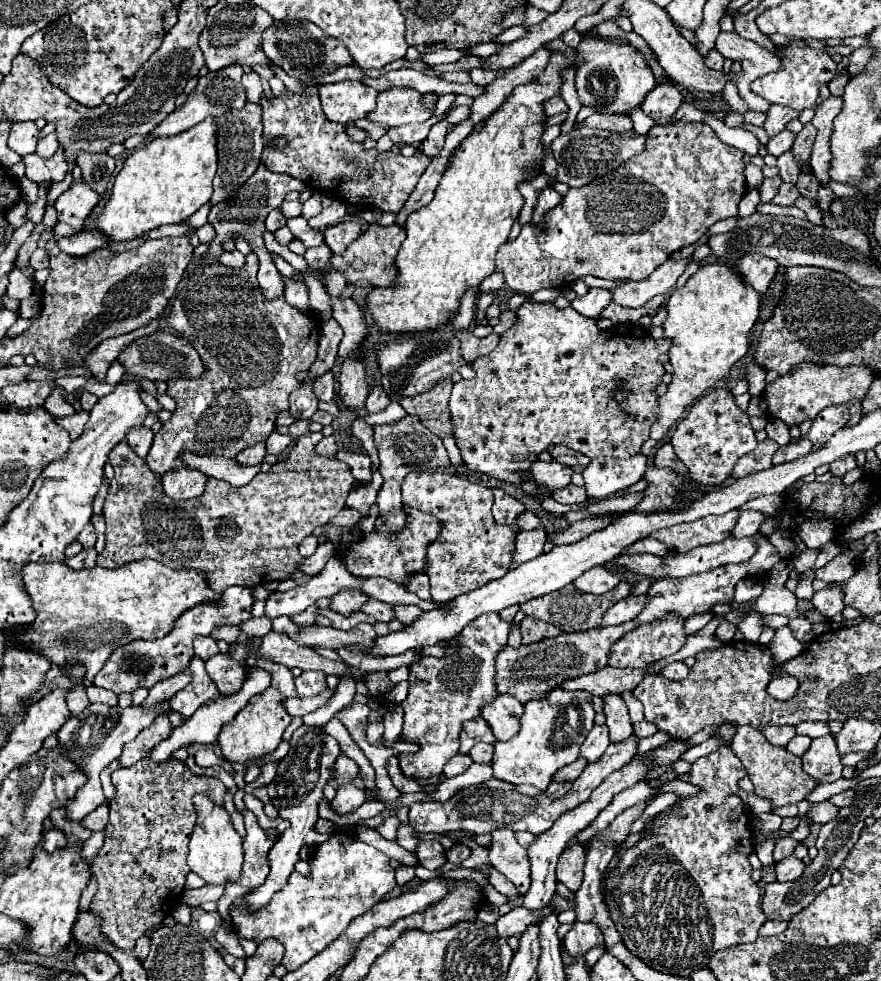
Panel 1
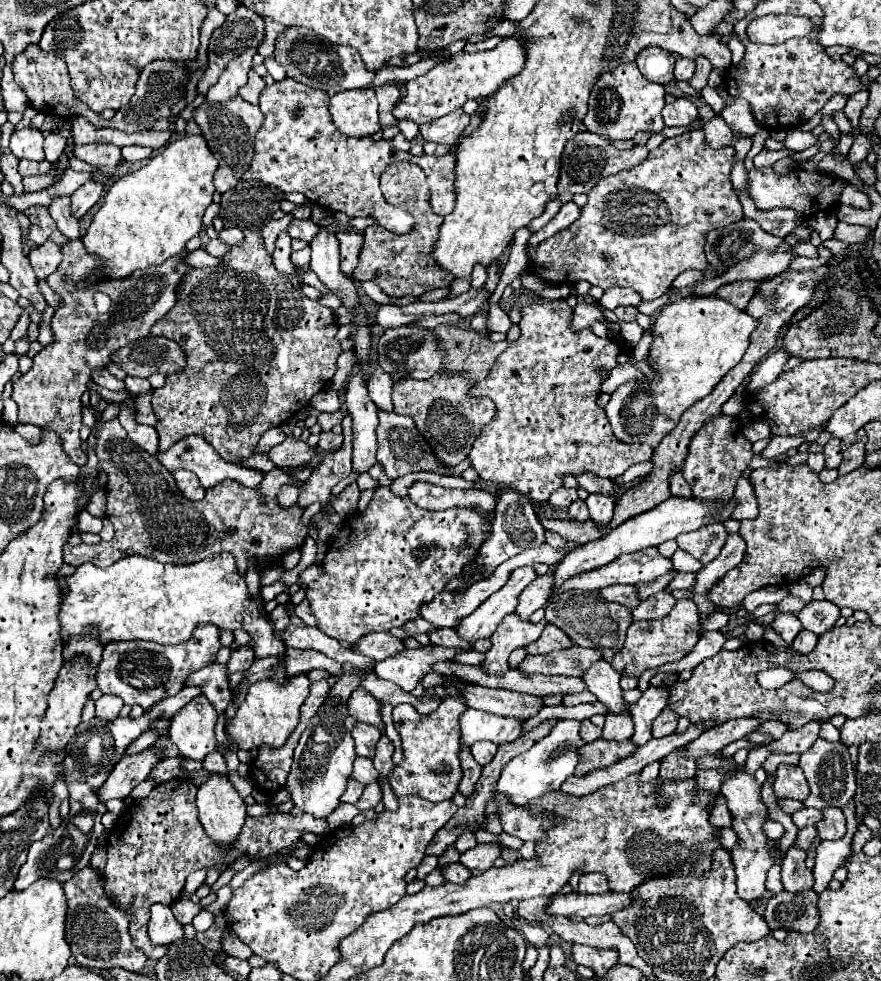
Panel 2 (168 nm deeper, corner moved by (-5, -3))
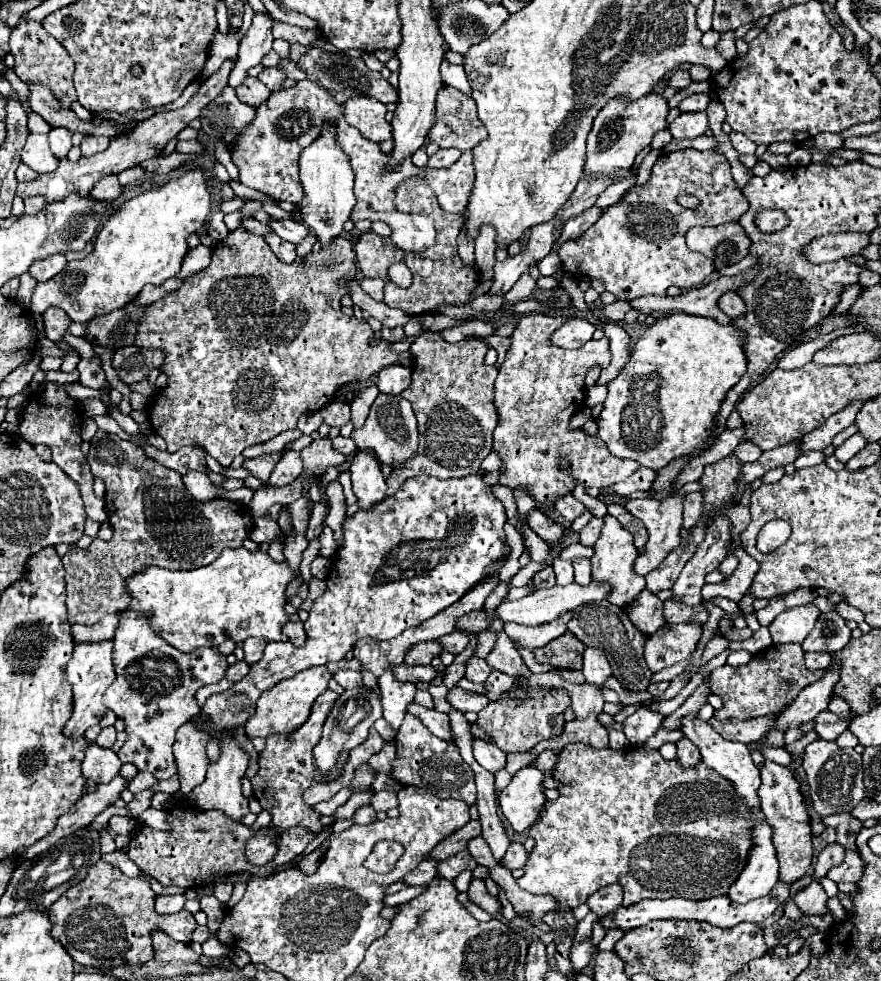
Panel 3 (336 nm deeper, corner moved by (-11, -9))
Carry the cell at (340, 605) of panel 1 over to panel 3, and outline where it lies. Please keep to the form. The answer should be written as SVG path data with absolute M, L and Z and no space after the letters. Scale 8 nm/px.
M476 471L462 479L438 479L432 475L418 475L408 479L394 495L386 497L370 515L358 511L344 521L344 547L338 551L330 577L326 579L328 589L314 601L306 629L306 643L296 647L288 642L270 642L264 649L264 657L252 665L250 675L234 683L228 691L212 695L200 709L206 717L202 731L220 735L226 729L244 725L256 711L258 697L272 689L278 681L294 677L296 673L340 661L362 637L372 639L394 639L410 627L434 617L442 609L450 607L472 587L498 573L504 559L510 555L504 533L506 513L504 505L494 497L492 487L484 483L484 471Z

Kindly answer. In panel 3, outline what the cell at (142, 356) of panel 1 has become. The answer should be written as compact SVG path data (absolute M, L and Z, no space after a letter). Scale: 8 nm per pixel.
M136 345L122 347L114 353L112 367L118 371L120 381L132 385L134 381L142 381L148 377L150 367L160 367L164 361L164 353L158 349L144 349Z

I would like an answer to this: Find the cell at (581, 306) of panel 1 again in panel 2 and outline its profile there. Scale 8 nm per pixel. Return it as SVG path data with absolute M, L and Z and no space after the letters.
M578 303L574 307L574 319L572 319L572 327L576 331L580 329L586 329L586 327L592 327L596 321L606 321L611 326L614 334L620 333L619 325L613 323L602 313L602 307L600 305L592 305L592 303Z

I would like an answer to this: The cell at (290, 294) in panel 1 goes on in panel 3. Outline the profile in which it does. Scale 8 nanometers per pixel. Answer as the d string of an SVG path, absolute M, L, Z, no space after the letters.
M274 233L264 235L264 241L274 251L274 255L278 259L282 259L284 263L290 263L290 261L296 259L296 245L294 243L286 243L284 239L278 239L278 235L274 235Z

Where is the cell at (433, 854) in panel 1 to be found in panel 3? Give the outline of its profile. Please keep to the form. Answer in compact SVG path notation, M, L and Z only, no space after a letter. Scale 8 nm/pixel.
M474 879L470 889L468 889L468 899L472 903L476 903L478 907L482 907L484 911L488 911L490 915L496 915L500 911L500 899L498 897L492 897L488 891L486 891L486 885L480 881L480 879Z

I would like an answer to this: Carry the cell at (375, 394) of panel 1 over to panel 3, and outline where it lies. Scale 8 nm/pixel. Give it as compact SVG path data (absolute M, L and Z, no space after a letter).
M392 365L386 367L378 373L378 389L380 393L390 393L390 395L400 395L412 381L412 369L402 367L402 365Z

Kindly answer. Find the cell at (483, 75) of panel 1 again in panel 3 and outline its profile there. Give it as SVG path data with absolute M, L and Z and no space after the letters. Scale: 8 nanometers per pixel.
M440 149L436 155L432 155L432 157L428 159L428 165L430 165L430 167L448 167L448 165L452 165L454 161L458 161L460 155L462 155L462 153L460 153L458 149Z

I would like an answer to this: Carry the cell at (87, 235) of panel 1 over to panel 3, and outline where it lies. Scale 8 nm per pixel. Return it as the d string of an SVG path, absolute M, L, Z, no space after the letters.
M226 61L214 75L210 75L204 83L200 83L198 93L182 107L176 111L166 111L166 113L158 113L154 117L150 117L144 123L138 123L138 131L134 131L134 135L122 135L122 139L112 139L108 149L90 157L80 157L80 161L72 163L70 159L62 159L58 169L54 173L46 173L46 175L38 175L34 181L30 183L18 183L16 195L18 197L32 197L32 195L42 195L46 197L46 201L62 201L66 195L70 195L72 191L78 191L80 195L88 195L90 189L94 187L94 183L106 175L112 173L120 173L124 169L136 167L146 159L154 157L154 147L164 147L172 137L176 137L192 119L200 117L200 111L222 93L222 89L228 85L228 75L232 71L232 61Z

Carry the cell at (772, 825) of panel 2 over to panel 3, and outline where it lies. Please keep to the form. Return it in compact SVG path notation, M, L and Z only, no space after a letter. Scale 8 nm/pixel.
M810 883L806 889L802 889L800 893L796 893L794 903L798 905L798 909L804 915L826 915L828 913L828 895L822 889L820 883Z

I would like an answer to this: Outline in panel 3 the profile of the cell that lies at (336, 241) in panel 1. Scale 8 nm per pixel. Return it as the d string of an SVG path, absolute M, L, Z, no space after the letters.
M244 227L230 231L224 241L218 241L212 247L210 265L206 269L194 273L192 277L188 277L184 281L184 285L180 289L172 291L170 295L166 295L166 299L162 299L162 303L154 303L154 307L148 307L144 317L142 317L142 323L138 325L138 331L136 331L134 345L138 345L138 347L160 347L166 355L160 371L168 377L168 385L152 397L152 407L148 411L148 419L150 419L152 427L156 429L156 433L168 443L168 451L176 453L180 447L186 447L186 445L202 445L222 467L230 467L232 459L236 455L240 455L246 447L266 443L282 431L296 429L300 415L320 411L324 405L328 405L332 401L332 397L336 395L336 391L342 385L352 383L352 381L366 381L370 375L374 375L374 373L378 373L384 367L390 367L394 363L410 367L412 365L412 353L410 351L394 353L390 349L390 343L384 339L380 339L378 343L372 345L370 339L372 339L374 331L370 329L370 325L364 325L362 321L352 319L340 311L340 299L342 299L342 295L346 295L346 289L342 287L342 279L354 279L354 277L356 277L354 249L352 249L352 243L348 239L342 239L342 237L334 239L330 245L324 245L318 253L310 253L306 259L296 257L294 263L282 263L270 251L264 237L248 233Z

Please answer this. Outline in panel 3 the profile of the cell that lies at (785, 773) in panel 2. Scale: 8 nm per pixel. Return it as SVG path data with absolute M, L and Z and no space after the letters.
M766 747L762 751L762 755L770 761L774 761L774 763L780 763L780 765L786 765L786 767L790 767L790 763L792 763L792 757L784 747Z

